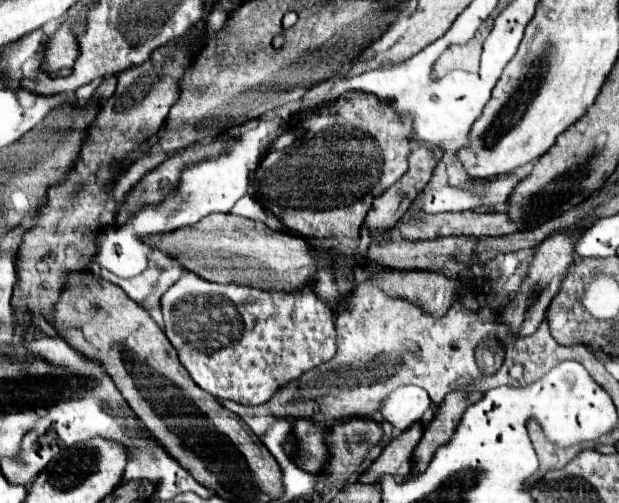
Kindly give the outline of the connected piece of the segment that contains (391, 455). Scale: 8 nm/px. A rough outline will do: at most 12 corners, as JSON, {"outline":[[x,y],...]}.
{"outline":[[413,425],[391,439],[359,475],[379,483],[385,475],[405,477],[423,427]]}

